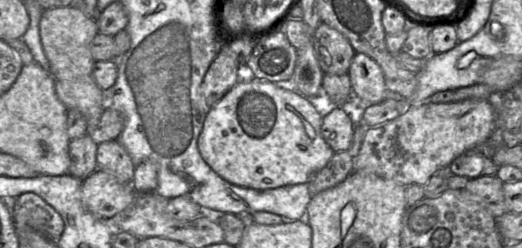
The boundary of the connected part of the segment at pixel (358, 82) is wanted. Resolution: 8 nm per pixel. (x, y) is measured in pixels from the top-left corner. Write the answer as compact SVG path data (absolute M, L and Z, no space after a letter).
M356 53L348 71L352 94L359 105L373 105L388 97L381 67L368 55Z

